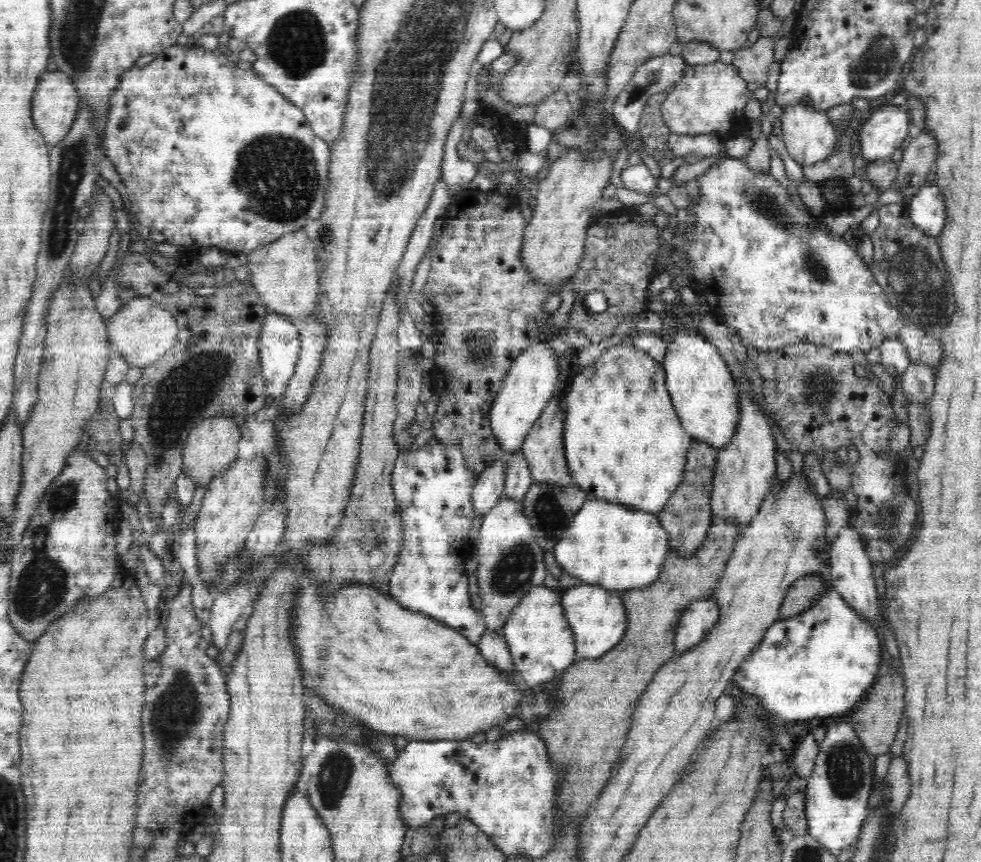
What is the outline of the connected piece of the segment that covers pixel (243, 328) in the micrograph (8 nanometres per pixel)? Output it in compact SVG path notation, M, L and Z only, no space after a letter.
M235 281L226 288L217 288L214 294L199 296L189 293L158 292L155 297L158 304L169 310L179 328L178 341L166 355L168 372L184 372L184 378L162 378L162 361L158 360L141 370L140 378L134 385L134 410L130 424L134 430L133 438L146 453L148 470L146 470L144 491L150 518L161 518L163 500L171 496L175 480L182 473L183 450L193 426L210 417L228 416L238 423L244 421L270 400L266 392L266 379L262 376L259 358L259 331L262 330L263 316L268 307L263 303L255 287L246 281Z

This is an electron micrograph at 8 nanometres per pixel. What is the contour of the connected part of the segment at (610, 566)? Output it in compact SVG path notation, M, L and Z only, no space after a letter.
M591 497L571 519L553 548L556 562L564 573L612 591L639 589L654 582L670 552L666 529L657 515Z

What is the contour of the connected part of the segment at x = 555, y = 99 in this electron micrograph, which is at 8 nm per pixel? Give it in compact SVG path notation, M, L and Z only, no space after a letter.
M558 90L552 92L536 106L533 124L550 131L565 129L572 114L572 104L568 92Z

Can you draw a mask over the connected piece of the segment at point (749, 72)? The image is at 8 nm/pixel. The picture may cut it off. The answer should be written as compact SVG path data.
M760 37L752 46L735 52L734 66L751 91L766 84L770 64L775 61L775 42L775 37Z

